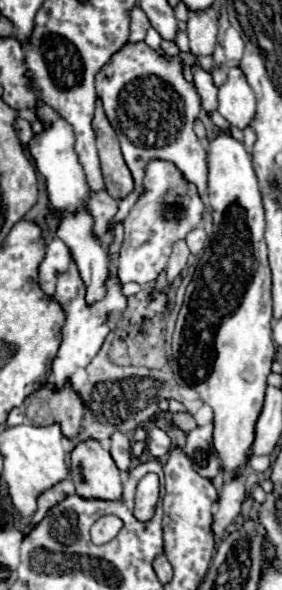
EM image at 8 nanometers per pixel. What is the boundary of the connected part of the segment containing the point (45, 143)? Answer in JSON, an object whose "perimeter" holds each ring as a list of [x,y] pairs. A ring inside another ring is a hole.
{"perimeter":[[[37,100],[35,104],[35,116],[43,124],[43,130],[39,134],[33,134],[29,142],[29,154],[35,160],[37,172],[45,180],[45,190],[47,190],[47,200],[53,210],[53,214],[59,216],[59,224],[55,230],[55,236],[65,242],[65,246],[71,252],[71,258],[77,264],[79,276],[85,284],[85,302],[91,306],[99,300],[105,298],[107,294],[107,280],[109,280],[109,258],[107,252],[101,244],[101,240],[93,232],[93,216],[87,212],[85,202],[89,200],[91,188],[87,184],[83,166],[79,164],[79,156],[73,148],[75,144],[75,134],[71,124],[61,118],[49,104]]]}

